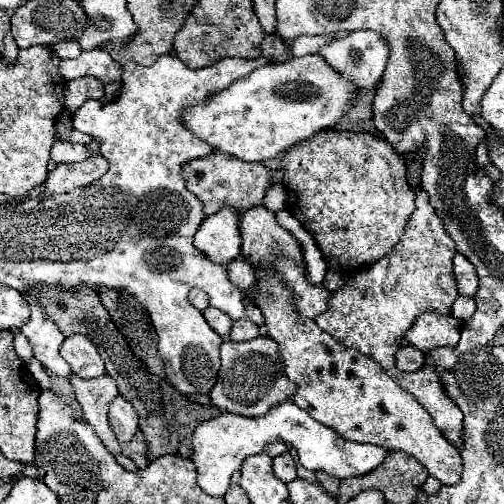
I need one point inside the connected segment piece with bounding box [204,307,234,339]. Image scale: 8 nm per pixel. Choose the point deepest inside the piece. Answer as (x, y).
(218, 320)

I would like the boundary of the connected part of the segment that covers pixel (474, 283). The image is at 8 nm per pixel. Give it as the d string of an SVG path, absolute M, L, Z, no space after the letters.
M460 253L454 255L454 277L458 285L458 293L472 297L478 291L478 275L474 265Z

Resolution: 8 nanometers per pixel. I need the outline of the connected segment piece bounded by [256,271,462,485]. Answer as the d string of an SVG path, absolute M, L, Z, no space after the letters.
M266 271L256 275L256 305L266 319L268 335L280 345L288 379L298 385L292 401L300 409L308 411L316 421L332 427L344 439L380 445L388 451L400 449L408 455L414 455L440 483L456 485L462 475L462 457L444 439L416 397L388 377L380 363L352 347L344 347L330 333L322 331L312 319L300 317L294 311L290 287L280 283L278 275L270 275Z

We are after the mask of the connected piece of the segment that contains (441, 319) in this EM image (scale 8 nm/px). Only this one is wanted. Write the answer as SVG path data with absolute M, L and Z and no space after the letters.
M424 311L414 319L414 327L404 335L408 345L430 353L436 347L454 347L460 339L460 321L452 315L442 315L438 311Z

